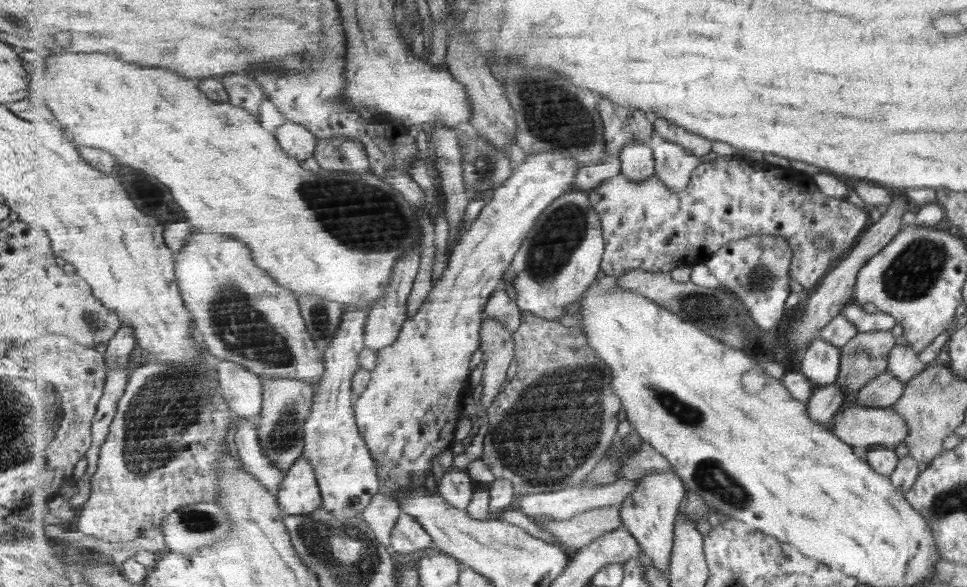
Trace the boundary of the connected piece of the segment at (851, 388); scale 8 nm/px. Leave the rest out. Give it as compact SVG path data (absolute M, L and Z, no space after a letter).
M871 331L857 333L857 336L851 342L841 348L841 373L837 383L841 385L841 389L845 389L848 399L845 399L844 405L839 411L856 404L858 392L877 378L879 374L886 371L887 357L894 345L895 339L890 331Z

